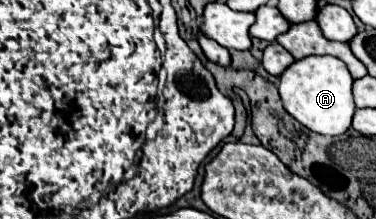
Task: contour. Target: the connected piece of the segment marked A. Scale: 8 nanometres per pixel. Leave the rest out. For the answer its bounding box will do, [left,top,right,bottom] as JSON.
[280,56,354,136]

